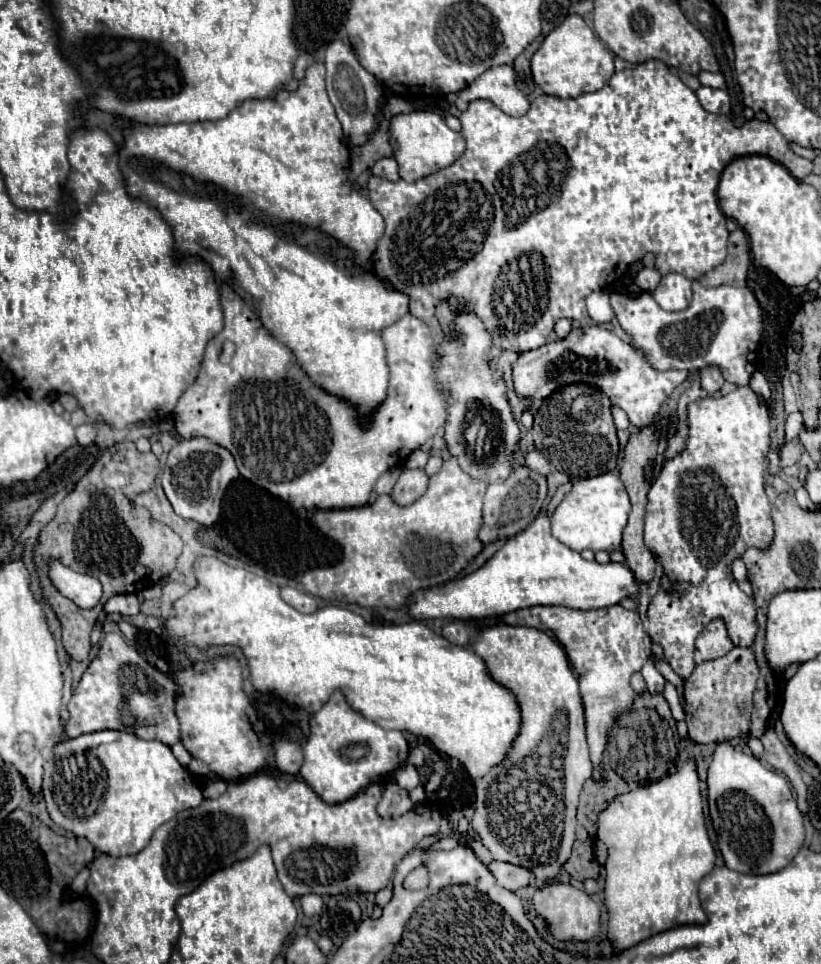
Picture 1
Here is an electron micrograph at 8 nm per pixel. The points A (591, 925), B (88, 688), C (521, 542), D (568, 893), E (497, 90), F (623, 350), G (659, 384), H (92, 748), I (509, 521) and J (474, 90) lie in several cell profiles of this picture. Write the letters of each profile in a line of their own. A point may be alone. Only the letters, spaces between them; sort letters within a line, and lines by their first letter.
A D
B
C
E J
F G
H
I

